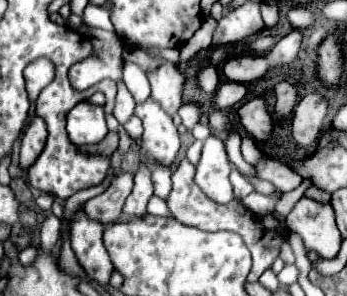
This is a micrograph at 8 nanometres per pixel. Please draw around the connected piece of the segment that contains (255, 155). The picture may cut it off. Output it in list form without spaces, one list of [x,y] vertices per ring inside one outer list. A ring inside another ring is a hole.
[[[244,137],[244,139],[242,139],[242,155],[244,155],[244,159],[246,159],[248,163],[252,163],[252,165],[256,165],[260,159],[272,159],[270,155],[258,151],[256,141],[250,139],[250,137]]]

